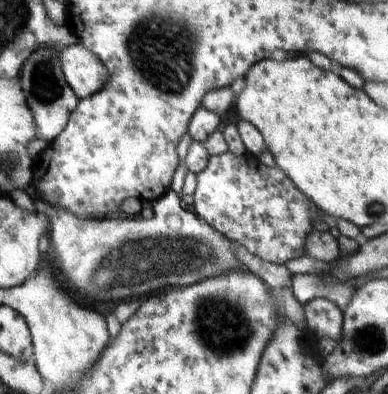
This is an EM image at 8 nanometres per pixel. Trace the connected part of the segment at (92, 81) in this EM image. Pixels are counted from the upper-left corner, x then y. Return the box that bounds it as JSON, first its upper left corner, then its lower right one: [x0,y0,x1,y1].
[58,45,108,99]

